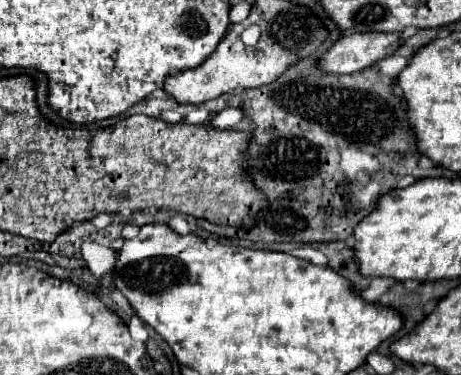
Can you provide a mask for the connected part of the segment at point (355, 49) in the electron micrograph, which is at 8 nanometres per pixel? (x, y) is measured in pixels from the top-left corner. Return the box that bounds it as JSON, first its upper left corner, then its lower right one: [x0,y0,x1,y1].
[321,33,401,73]

